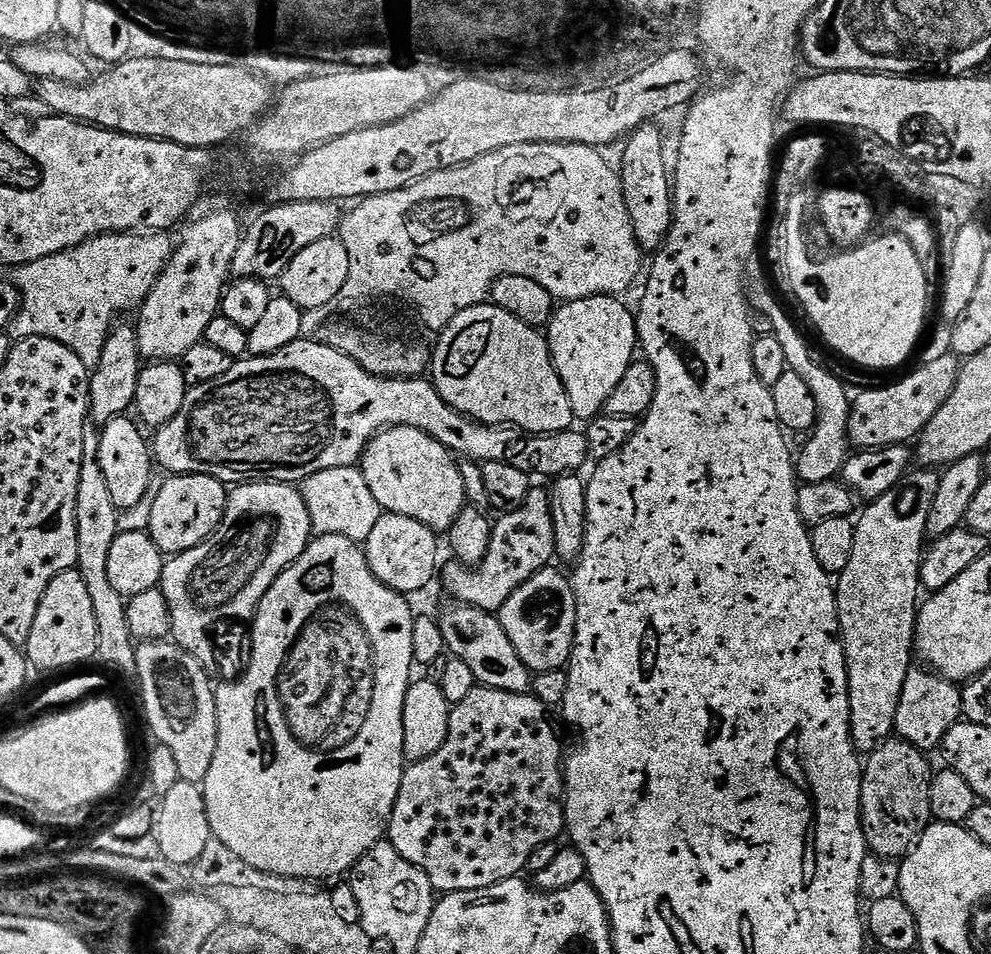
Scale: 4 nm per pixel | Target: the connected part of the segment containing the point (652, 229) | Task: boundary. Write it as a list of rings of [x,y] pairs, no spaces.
[[[655,123],[641,124],[635,132],[623,141],[624,153],[620,156],[618,171],[624,187],[626,210],[630,210],[630,218],[634,226],[634,234],[638,238],[641,249],[645,253],[655,253],[664,244],[668,231],[672,229],[672,209],[674,207],[674,184],[670,179],[670,164],[664,161],[664,136],[655,128]]]

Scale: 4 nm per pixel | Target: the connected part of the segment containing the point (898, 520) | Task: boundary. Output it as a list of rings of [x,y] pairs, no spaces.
[[[936,470],[920,471],[924,472],[913,471],[902,477],[895,488],[886,490],[882,498],[871,501],[865,507],[868,509],[861,514],[860,520],[855,521],[854,550],[850,553],[850,562],[846,562],[846,570],[838,573],[834,584],[836,609],[840,615],[840,640],[844,644],[848,667],[852,741],[861,754],[873,752],[881,740],[893,735],[898,698],[902,698],[902,682],[906,682],[906,674],[914,666],[916,614],[922,593],[920,558],[926,547],[930,506],[934,504],[934,494],[938,492],[941,477]]]

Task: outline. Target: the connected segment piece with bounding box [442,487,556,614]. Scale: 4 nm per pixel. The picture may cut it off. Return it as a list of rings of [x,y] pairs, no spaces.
[[[533,487],[520,504],[505,511],[504,516],[492,525],[490,550],[486,550],[478,567],[451,562],[443,565],[442,580],[444,588],[453,597],[453,601],[469,604],[493,614],[499,613],[500,607],[507,602],[510,594],[522,586],[536,572],[553,563],[556,547],[554,546],[554,522],[550,514],[548,493],[542,487]]]

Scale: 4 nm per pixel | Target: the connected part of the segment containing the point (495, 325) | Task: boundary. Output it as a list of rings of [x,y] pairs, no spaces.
[[[491,302],[470,306],[470,310],[462,310],[462,314],[449,322],[437,340],[440,341],[436,348],[434,344],[430,356],[430,379],[438,394],[442,394],[444,401],[454,406],[454,410],[480,424],[511,426],[524,434],[567,432],[573,427],[570,398],[566,398],[562,378],[558,378],[552,364],[547,339],[537,329],[514,318],[514,314]]]

